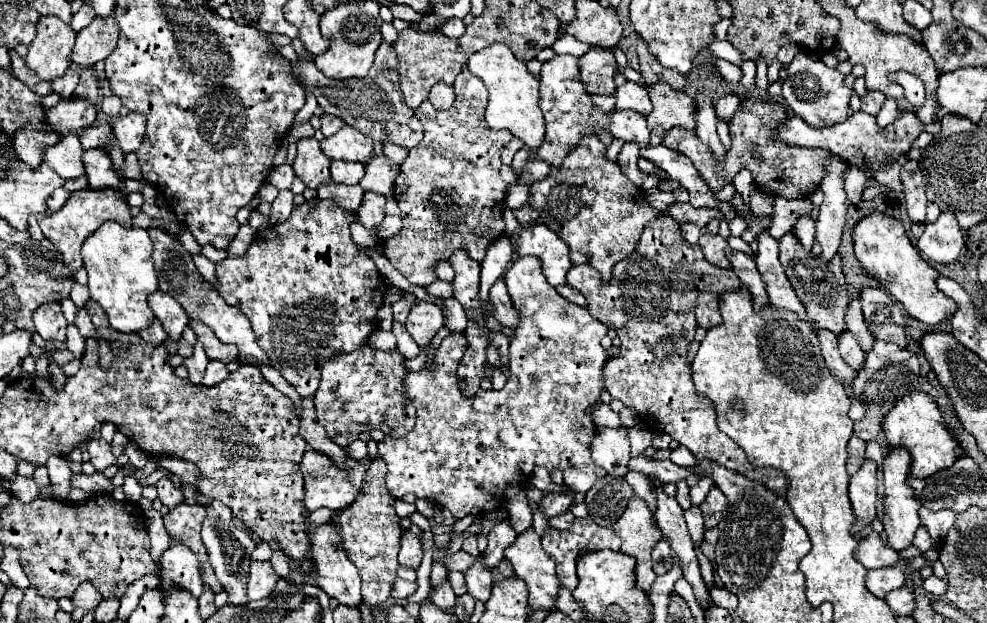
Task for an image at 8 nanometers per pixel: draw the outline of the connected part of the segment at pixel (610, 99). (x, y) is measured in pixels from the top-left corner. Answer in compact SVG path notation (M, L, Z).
M593 95L591 100L597 107L603 107L603 111L607 111L607 113L611 113L615 109L615 95L603 95L603 97Z

